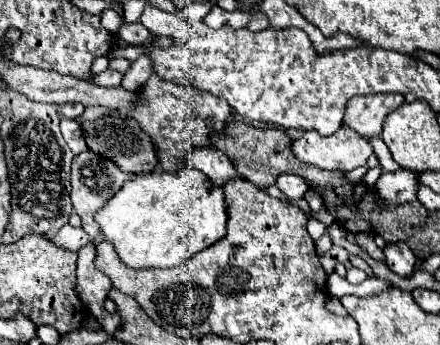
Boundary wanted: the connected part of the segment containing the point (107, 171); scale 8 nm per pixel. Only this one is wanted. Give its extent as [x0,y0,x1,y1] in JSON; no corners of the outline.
[71,150,133,240]

